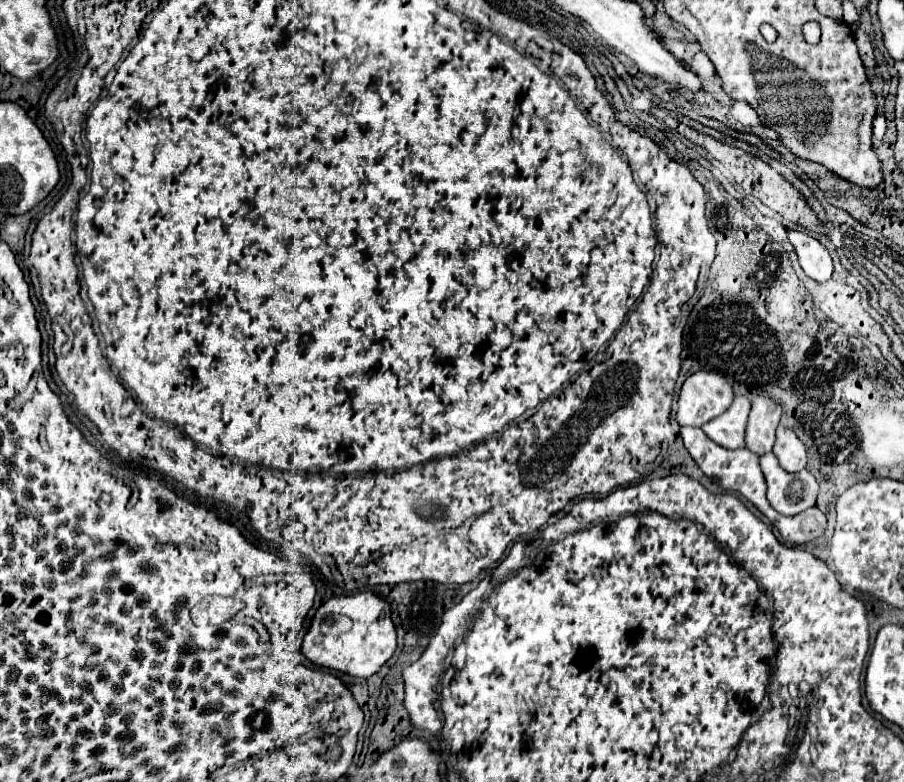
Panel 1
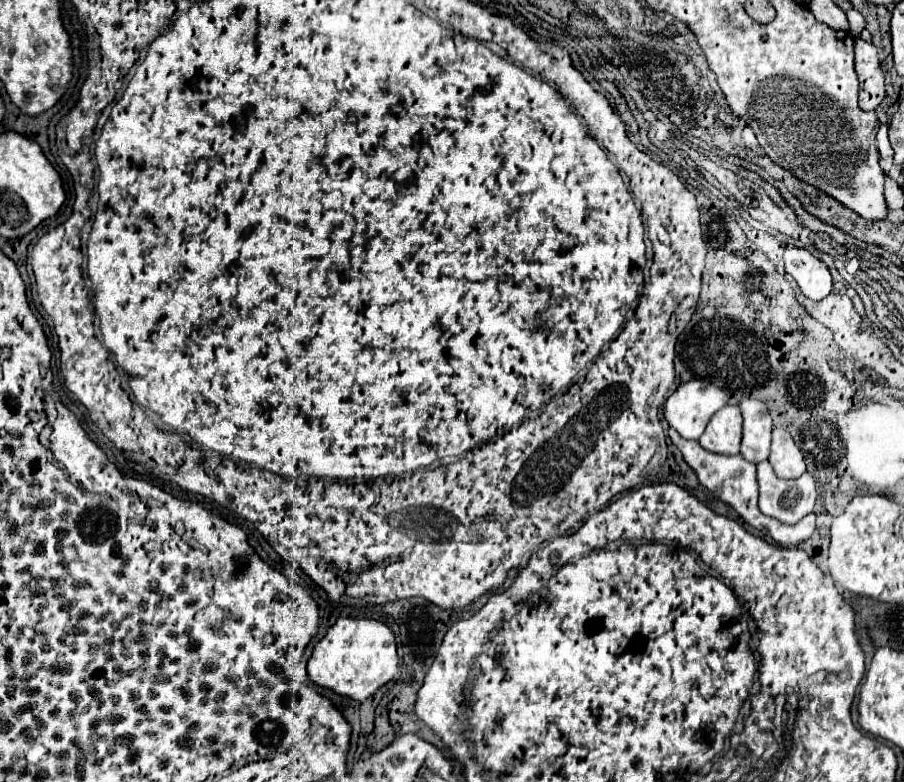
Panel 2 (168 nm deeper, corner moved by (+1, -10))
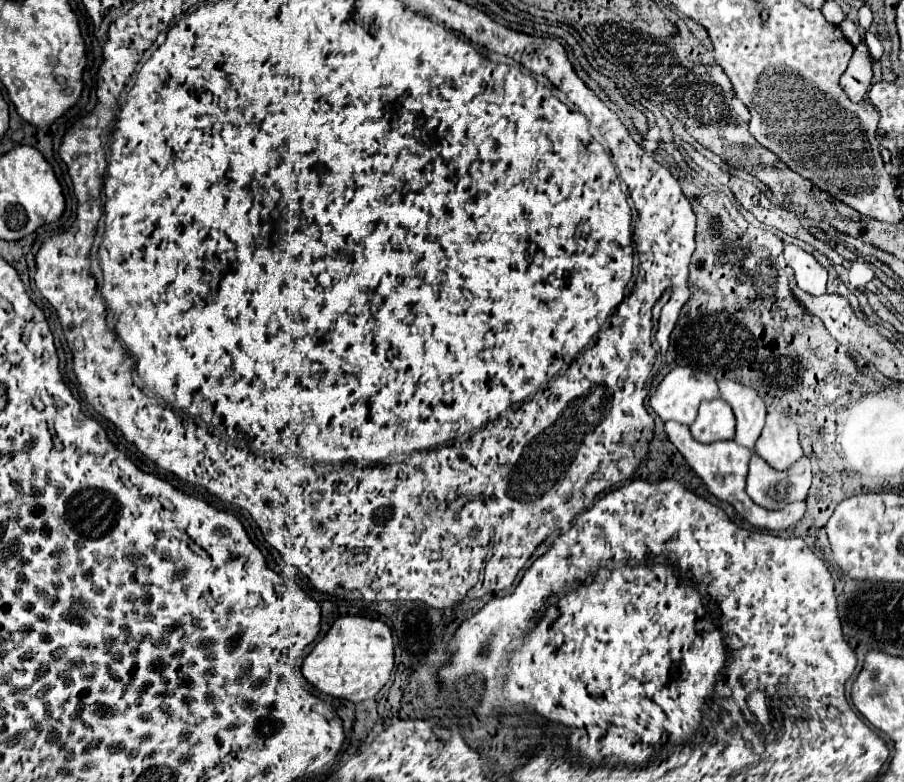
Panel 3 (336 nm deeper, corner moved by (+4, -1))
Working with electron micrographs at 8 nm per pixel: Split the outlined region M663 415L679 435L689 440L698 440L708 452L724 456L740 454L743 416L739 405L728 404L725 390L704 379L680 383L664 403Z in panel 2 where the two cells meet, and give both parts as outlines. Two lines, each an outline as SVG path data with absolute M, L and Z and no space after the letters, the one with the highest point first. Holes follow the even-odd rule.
M704 379L680 383L664 403L663 415L679 435L698 440L713 414L728 404L725 390Z
M726 404L713 414L698 442L705 450L714 454L740 454L742 425L743 416L739 405Z

